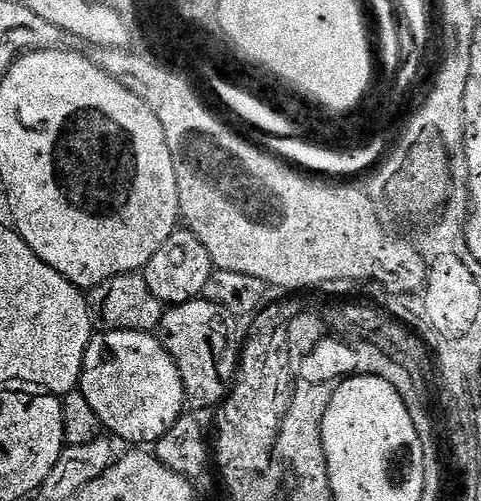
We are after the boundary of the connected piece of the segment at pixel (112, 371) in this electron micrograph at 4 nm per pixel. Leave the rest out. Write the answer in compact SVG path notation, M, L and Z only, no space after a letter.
M106 329L104 333L98 333L94 337L85 353L79 392L85 397L87 404L95 408L95 416L99 416L102 427L114 439L122 438L123 441L130 442L133 445L130 447L133 448L152 447L160 438L167 436L173 425L186 413L185 385L179 376L179 368L161 345L160 337L152 333L113 329Z

